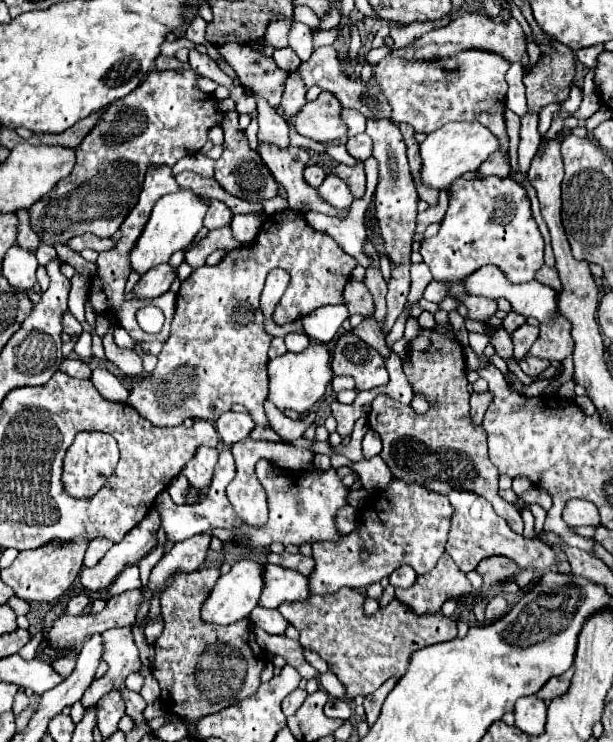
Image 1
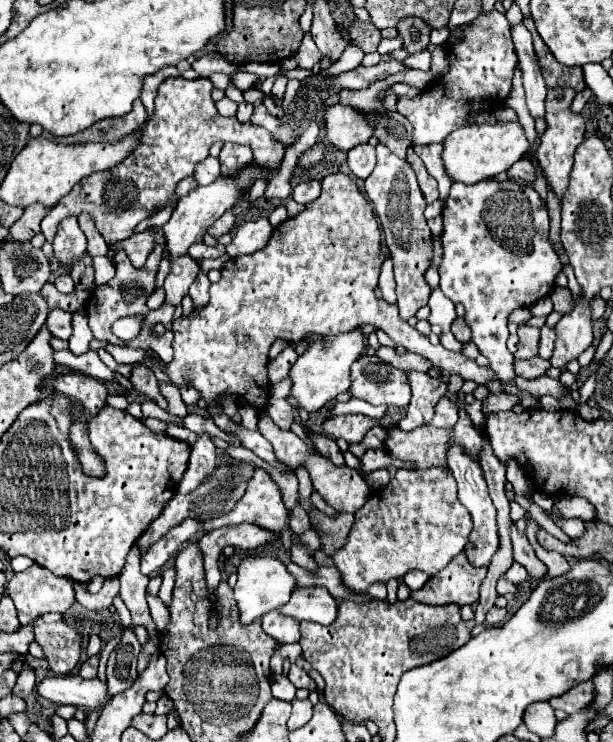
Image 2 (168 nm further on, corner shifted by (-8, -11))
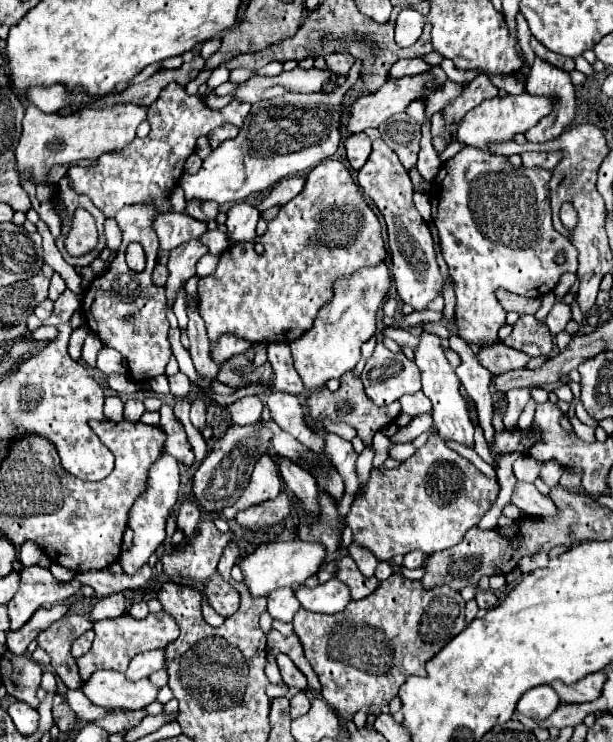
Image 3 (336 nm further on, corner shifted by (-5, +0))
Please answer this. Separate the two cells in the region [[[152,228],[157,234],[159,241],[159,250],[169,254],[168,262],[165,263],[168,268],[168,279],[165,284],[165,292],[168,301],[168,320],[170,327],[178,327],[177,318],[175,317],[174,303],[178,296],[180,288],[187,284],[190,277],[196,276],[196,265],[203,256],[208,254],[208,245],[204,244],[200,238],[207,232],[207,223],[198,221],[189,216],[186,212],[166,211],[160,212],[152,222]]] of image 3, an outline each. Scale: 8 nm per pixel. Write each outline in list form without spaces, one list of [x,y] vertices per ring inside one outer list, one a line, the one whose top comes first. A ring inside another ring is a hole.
[[[160,212],[152,222],[152,228],[157,234],[159,250],[169,254],[186,241],[200,240],[207,232],[207,223],[198,221],[186,212]]]
[[[193,239],[182,243],[176,249],[170,250],[168,262],[165,263],[168,268],[168,279],[165,284],[165,292],[168,301],[168,320],[170,327],[178,327],[175,317],[174,303],[178,296],[180,288],[187,284],[190,277],[196,276],[196,265],[203,256],[208,254],[208,245],[201,240]]]

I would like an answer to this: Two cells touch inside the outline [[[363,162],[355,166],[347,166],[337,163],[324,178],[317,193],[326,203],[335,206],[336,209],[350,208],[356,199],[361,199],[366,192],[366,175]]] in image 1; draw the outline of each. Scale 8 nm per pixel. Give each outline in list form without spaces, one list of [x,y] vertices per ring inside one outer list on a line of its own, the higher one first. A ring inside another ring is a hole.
[[[358,162],[353,167],[337,163],[328,174],[341,178],[342,181],[347,183],[350,191],[353,193],[353,198],[356,200],[361,199],[365,194],[364,192],[366,192],[366,175],[364,170],[363,162]]]
[[[327,174],[320,187],[317,187],[317,193],[326,203],[335,206],[336,209],[350,208],[355,199],[347,183],[341,178]]]

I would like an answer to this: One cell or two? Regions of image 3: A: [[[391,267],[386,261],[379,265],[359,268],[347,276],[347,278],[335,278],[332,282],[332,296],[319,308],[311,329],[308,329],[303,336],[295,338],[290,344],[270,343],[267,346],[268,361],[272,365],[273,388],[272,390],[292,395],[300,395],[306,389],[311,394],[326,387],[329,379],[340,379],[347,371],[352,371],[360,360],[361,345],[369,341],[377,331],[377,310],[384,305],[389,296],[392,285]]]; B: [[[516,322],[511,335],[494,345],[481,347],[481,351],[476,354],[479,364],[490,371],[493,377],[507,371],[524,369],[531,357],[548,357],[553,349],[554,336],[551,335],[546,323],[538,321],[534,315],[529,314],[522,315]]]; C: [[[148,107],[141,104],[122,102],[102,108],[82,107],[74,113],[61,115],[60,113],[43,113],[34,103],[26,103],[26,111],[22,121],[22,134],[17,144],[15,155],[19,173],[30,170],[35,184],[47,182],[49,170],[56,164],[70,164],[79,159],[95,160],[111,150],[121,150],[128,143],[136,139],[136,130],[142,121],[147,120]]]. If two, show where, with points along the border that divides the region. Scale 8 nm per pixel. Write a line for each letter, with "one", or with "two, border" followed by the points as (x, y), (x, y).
A: two, border (290, 344), (294, 369), (300, 377), (304, 389)
B: two, border (500, 341), (516, 348), (529, 358)
C: one

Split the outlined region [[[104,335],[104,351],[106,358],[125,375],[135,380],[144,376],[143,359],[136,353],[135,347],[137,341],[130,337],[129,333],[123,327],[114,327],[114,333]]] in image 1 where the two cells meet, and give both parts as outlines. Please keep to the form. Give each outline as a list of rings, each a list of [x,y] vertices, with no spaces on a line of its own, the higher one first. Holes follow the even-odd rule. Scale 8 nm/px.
[[[114,327],[113,336],[115,344],[118,345],[119,348],[133,349],[133,347],[138,344],[137,341],[133,340],[132,337],[130,337],[129,333],[127,333],[123,327]]]
[[[112,333],[104,335],[102,343],[104,343],[105,356],[108,361],[116,365],[126,378],[131,377],[135,380],[143,378],[143,359],[136,353],[134,348],[119,348],[118,345],[115,344]]]

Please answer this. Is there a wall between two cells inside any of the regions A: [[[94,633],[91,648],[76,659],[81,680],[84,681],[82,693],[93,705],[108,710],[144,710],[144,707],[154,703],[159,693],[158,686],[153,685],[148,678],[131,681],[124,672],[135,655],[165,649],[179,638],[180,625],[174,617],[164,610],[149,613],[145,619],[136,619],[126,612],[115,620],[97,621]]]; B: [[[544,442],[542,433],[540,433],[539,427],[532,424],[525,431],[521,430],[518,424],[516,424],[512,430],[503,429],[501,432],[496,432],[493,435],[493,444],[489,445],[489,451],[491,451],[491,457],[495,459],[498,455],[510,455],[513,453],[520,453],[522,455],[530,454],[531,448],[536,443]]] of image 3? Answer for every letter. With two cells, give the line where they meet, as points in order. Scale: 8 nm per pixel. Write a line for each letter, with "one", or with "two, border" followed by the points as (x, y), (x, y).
A: two, border (123, 672), (110, 668), (99, 669), (84, 682)
B: one

